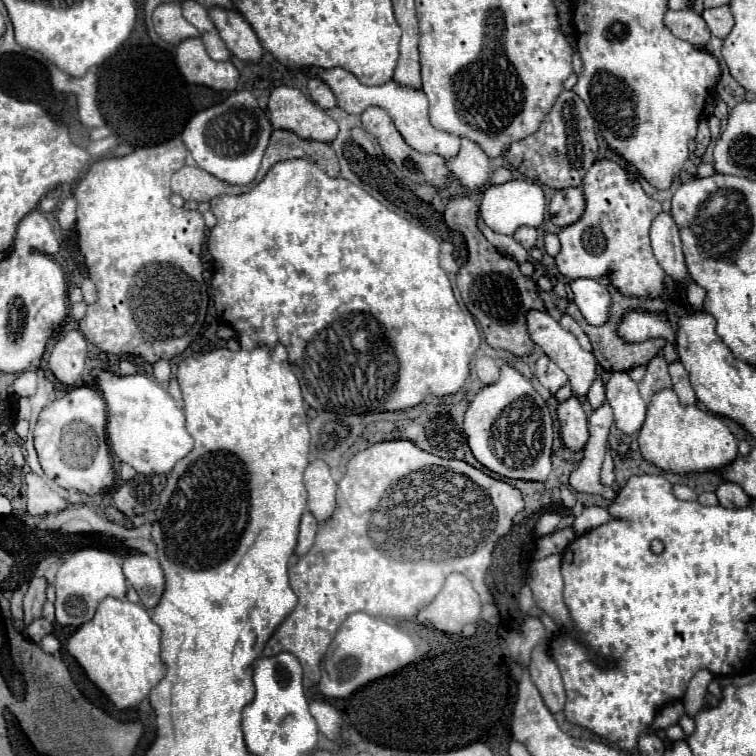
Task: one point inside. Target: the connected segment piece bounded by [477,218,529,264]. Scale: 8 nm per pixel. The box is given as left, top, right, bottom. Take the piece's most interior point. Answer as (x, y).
(506, 244)

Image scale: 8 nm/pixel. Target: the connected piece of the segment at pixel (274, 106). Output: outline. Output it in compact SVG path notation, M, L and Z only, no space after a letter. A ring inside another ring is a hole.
M279 86L269 96L269 118L273 128L291 130L303 140L333 142L339 126L337 122L297 88Z

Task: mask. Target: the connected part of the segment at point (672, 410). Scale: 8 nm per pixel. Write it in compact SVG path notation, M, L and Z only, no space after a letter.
M661 390L647 406L647 418L639 432L639 450L643 460L671 474L699 474L721 470L737 458L737 440L719 416L699 406L681 406L673 390Z

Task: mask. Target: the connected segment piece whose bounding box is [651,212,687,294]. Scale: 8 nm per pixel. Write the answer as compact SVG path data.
M661 212L651 226L651 244L653 244L653 254L665 274L677 282L675 292L681 294L681 286L685 284L687 278L687 266L685 258L681 252L681 240L679 240L679 228L673 222L671 214Z

